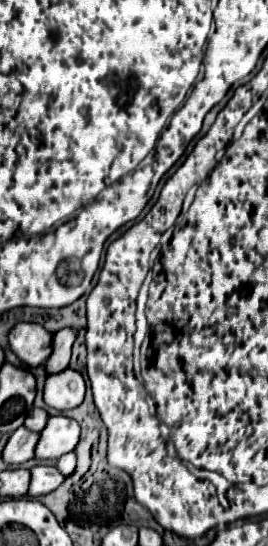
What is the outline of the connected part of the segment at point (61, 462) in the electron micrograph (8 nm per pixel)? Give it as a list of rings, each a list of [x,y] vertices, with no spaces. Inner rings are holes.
[[[68,452],[62,458],[58,458],[56,466],[58,466],[58,470],[60,470],[62,476],[68,476],[70,472],[74,472],[74,468],[76,468],[76,456],[74,456],[74,452]]]

